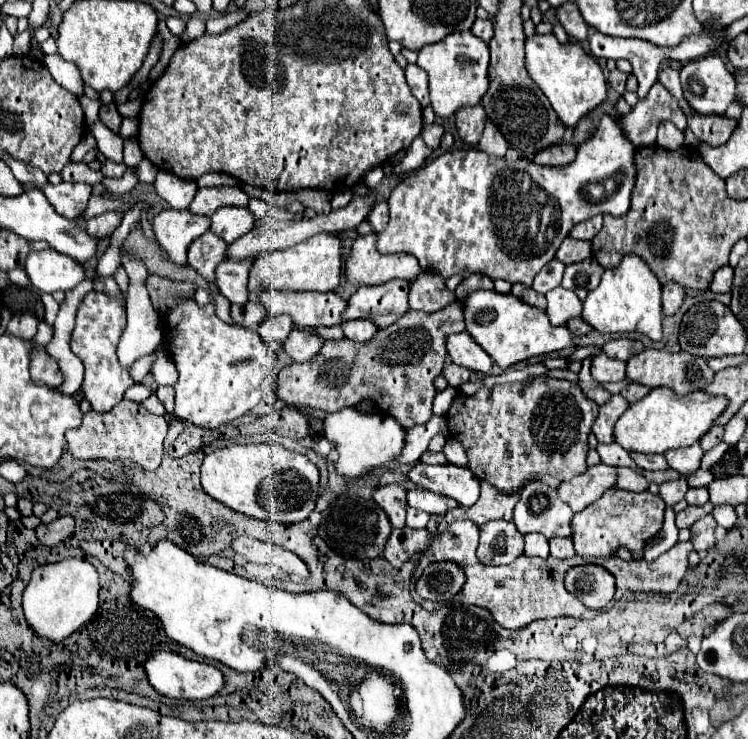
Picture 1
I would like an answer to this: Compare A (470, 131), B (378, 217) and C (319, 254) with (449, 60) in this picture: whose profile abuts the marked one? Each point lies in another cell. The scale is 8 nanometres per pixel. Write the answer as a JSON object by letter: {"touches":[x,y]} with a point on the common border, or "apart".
{"A":{"touches":[464,106]},"B":"apart","C":"apart"}

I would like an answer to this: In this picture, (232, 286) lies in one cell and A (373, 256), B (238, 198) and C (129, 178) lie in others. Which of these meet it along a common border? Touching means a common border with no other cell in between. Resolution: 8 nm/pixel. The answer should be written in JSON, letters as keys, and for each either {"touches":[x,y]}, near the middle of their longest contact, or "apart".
{"A":"apart","B":"apart","C":"apart"}

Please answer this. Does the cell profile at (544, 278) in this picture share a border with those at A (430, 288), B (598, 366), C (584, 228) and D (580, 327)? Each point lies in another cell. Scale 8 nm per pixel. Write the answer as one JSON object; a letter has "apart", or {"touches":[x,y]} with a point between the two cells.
{"A":"apart","B":"apart","C":"apart","D":"apart"}

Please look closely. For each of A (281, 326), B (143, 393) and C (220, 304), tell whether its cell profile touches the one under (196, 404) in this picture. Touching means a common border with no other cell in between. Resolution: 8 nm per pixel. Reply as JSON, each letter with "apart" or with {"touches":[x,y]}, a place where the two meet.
{"A":{"touches":[262,337]},"B":"apart","C":{"touches":[217,315]}}

